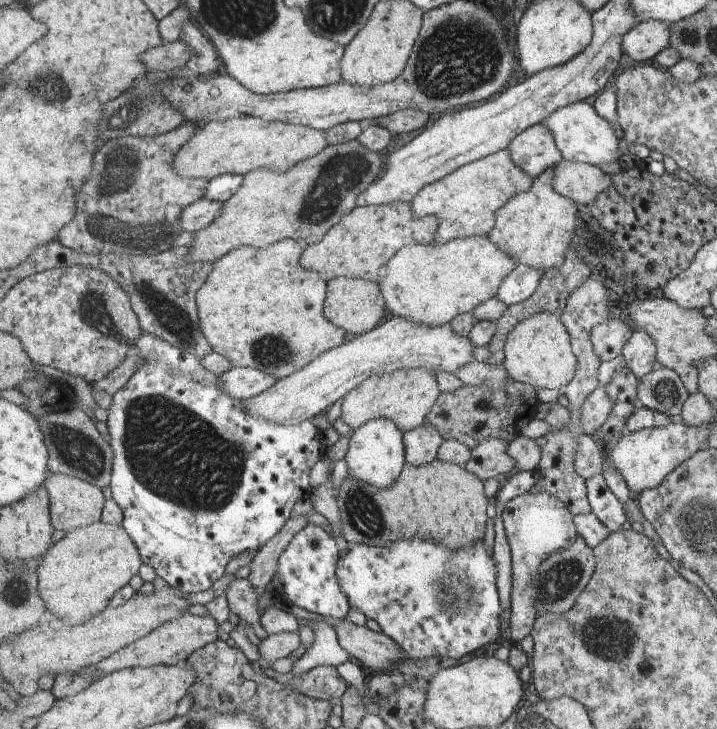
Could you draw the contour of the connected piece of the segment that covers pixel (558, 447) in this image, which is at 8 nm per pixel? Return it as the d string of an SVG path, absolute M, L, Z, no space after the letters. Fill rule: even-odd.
M574 419L571 421L569 429L554 429L546 436L537 439L537 444L541 448L541 461L537 471L539 472L539 482L533 486L530 492L547 492L551 496L559 498L569 508L569 512L574 515L592 514L591 504L588 500L587 482L575 470L575 456L577 456L576 436L580 434L581 426Z

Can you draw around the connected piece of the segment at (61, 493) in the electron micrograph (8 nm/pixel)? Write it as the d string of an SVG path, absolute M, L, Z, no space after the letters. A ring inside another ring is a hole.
M63 473L51 474L45 486L50 493L50 516L56 530L64 531L67 534L77 528L102 521L106 499L101 488L81 480L81 478Z

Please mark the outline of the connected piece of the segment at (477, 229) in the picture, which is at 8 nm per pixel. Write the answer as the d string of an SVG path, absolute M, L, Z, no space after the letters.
M507 149L471 162L438 182L429 184L412 201L415 218L438 217L435 244L473 236L489 236L495 228L495 214L521 192L528 192L534 184L525 170L521 170Z

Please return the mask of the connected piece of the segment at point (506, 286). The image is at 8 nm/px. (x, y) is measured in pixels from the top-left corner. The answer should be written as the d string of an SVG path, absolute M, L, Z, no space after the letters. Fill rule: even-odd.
M520 264L510 276L507 276L506 280L503 280L496 297L501 302L505 302L508 307L520 304L535 295L543 280L543 274L545 270Z

